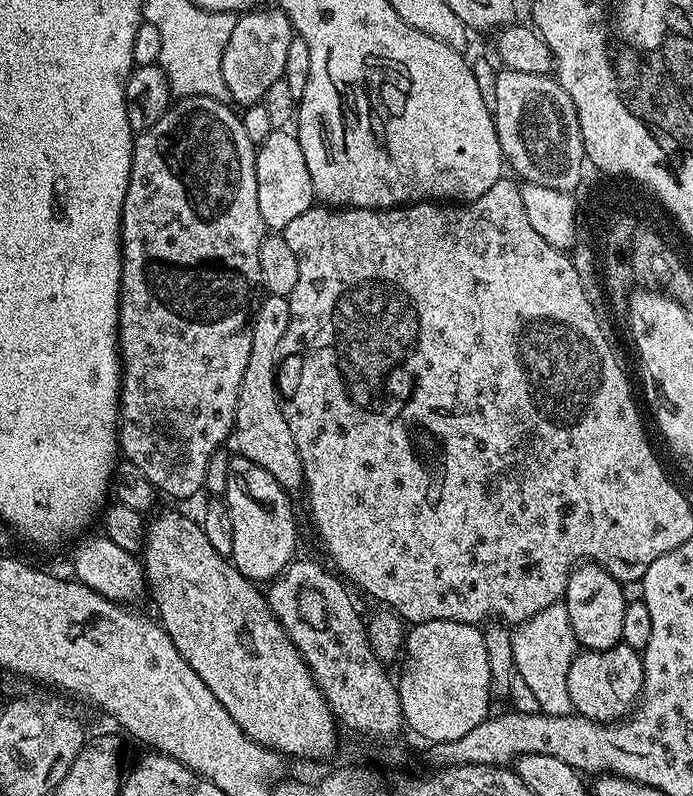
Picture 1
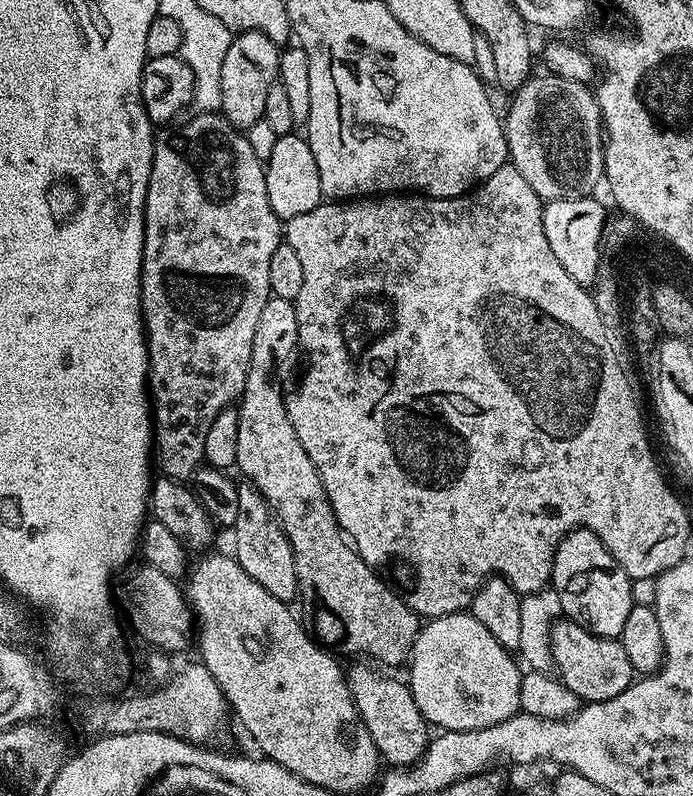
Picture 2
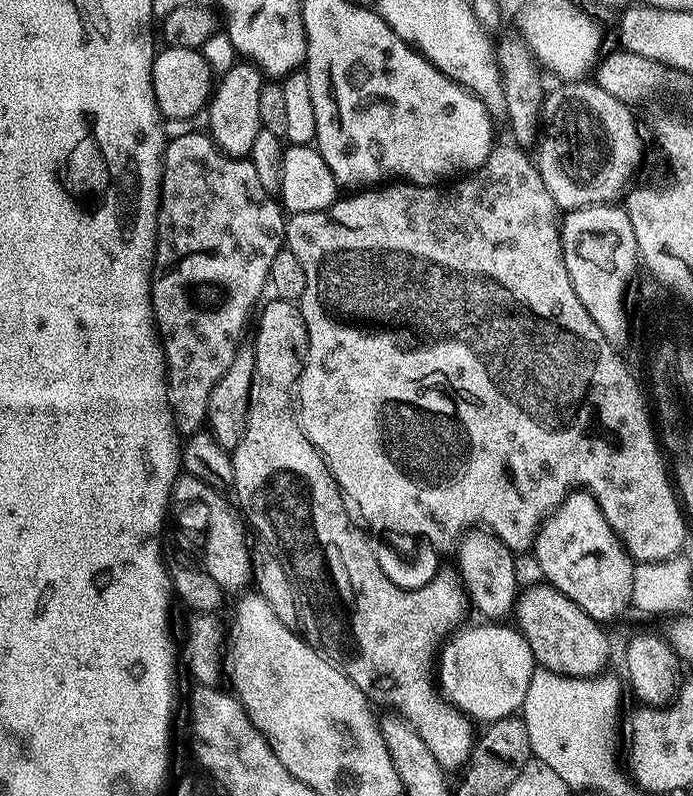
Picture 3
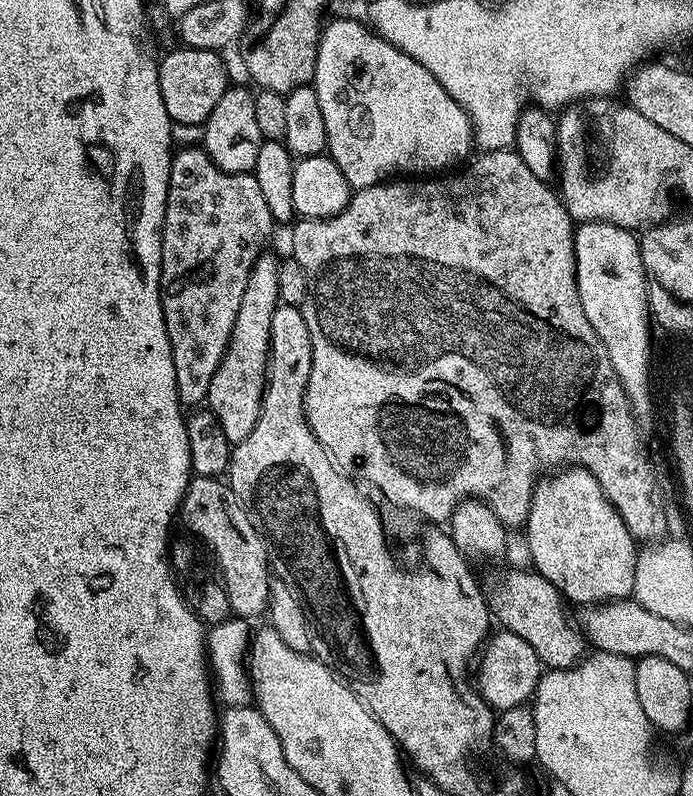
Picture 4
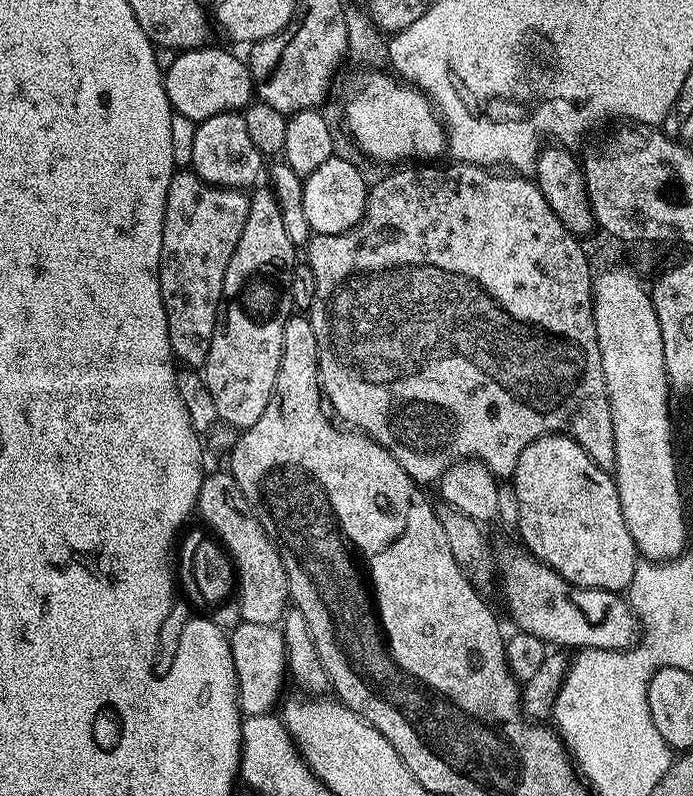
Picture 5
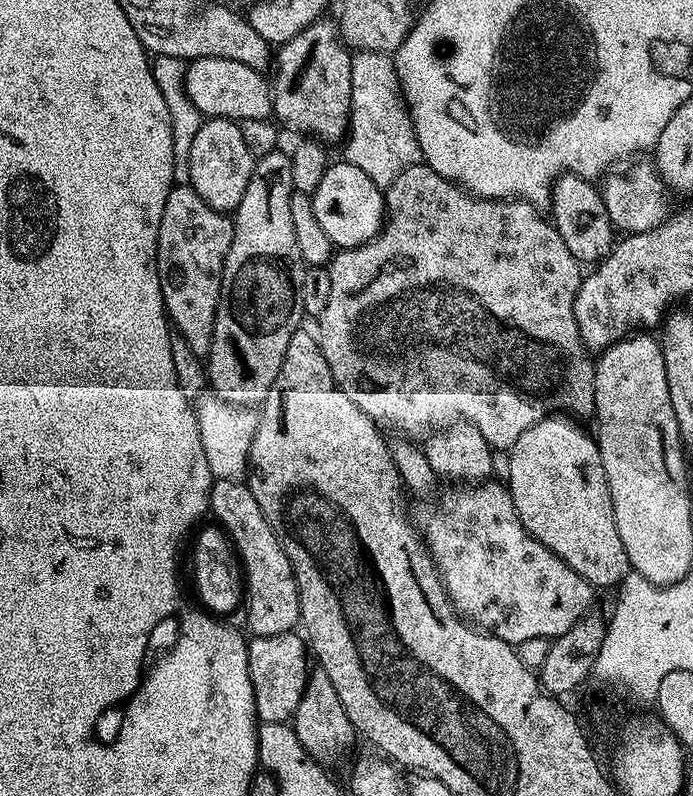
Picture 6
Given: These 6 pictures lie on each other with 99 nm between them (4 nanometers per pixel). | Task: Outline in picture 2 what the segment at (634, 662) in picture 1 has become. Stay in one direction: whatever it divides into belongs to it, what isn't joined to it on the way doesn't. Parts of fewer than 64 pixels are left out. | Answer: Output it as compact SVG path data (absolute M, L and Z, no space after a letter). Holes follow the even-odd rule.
M561 618L552 625L550 642L555 675L582 702L609 700L622 694L622 690L632 684L634 673L630 658L626 658L626 650L622 650L619 639L596 636L587 632L581 624Z

